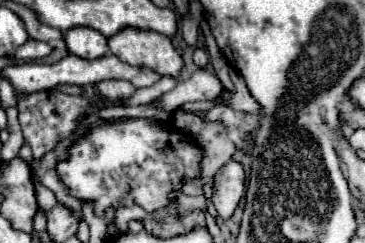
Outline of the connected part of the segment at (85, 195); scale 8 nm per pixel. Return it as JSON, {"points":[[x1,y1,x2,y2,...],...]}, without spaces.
{"points":[[140,117,126,121,106,121,72,141,68,159,56,163,56,173,72,197,92,205,96,217,104,217,108,207,140,205,144,211,178,205,170,193,180,193,188,181,200,181,202,145,196,135,176,131,168,121]]}

